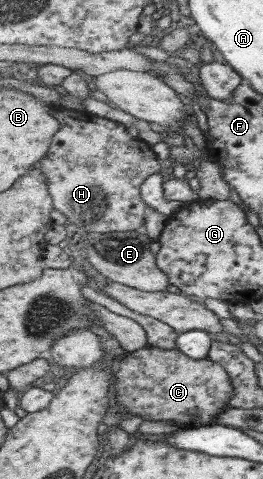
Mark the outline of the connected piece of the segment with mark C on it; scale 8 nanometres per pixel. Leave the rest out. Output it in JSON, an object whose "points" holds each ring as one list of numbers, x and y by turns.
{"points":[[145,347,125,353,113,379,118,404,144,420,163,420,187,429,207,426,230,406,235,385,222,364,209,358,195,360,178,348]]}

